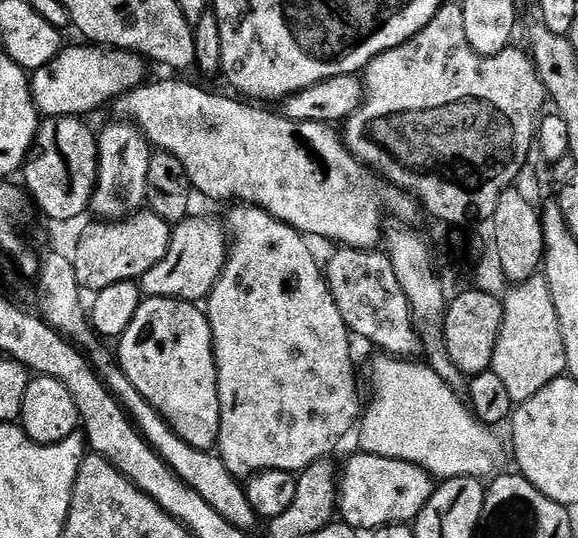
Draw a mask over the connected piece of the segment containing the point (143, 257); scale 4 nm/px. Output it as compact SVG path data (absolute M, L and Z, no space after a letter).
M152 211L132 213L123 220L93 223L81 238L75 258L75 274L84 290L98 291L122 281L138 282L165 259L171 242L172 226Z

